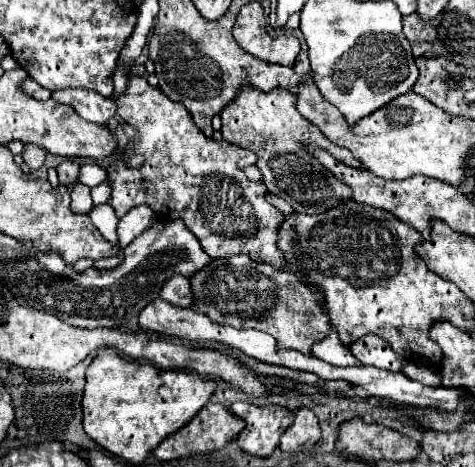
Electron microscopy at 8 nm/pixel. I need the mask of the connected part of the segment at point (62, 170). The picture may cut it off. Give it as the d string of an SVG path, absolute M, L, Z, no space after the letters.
M72 160L62 162L62 164L58 166L58 178L60 178L60 184L64 184L64 186L76 184L76 182L78 182L78 170L80 170L80 166L78 166L76 162L72 162Z

